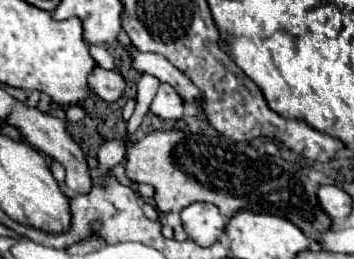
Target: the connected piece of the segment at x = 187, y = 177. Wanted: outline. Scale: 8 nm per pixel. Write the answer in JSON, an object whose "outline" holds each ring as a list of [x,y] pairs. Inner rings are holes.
{"outline":[[[154,131],[144,139],[134,143],[126,155],[126,173],[136,183],[150,183],[156,189],[154,201],[160,213],[182,211],[184,207],[206,201],[214,203],[222,215],[232,217],[240,209],[248,209],[250,213],[268,213],[276,217],[284,217],[292,221],[308,239],[320,239],[322,233],[332,229],[332,217],[324,213],[318,201],[318,183],[312,183],[308,173],[296,165],[286,161],[284,157],[272,157],[260,153],[252,145],[236,143],[226,137],[206,137],[200,133],[182,133],[182,131]]]}

